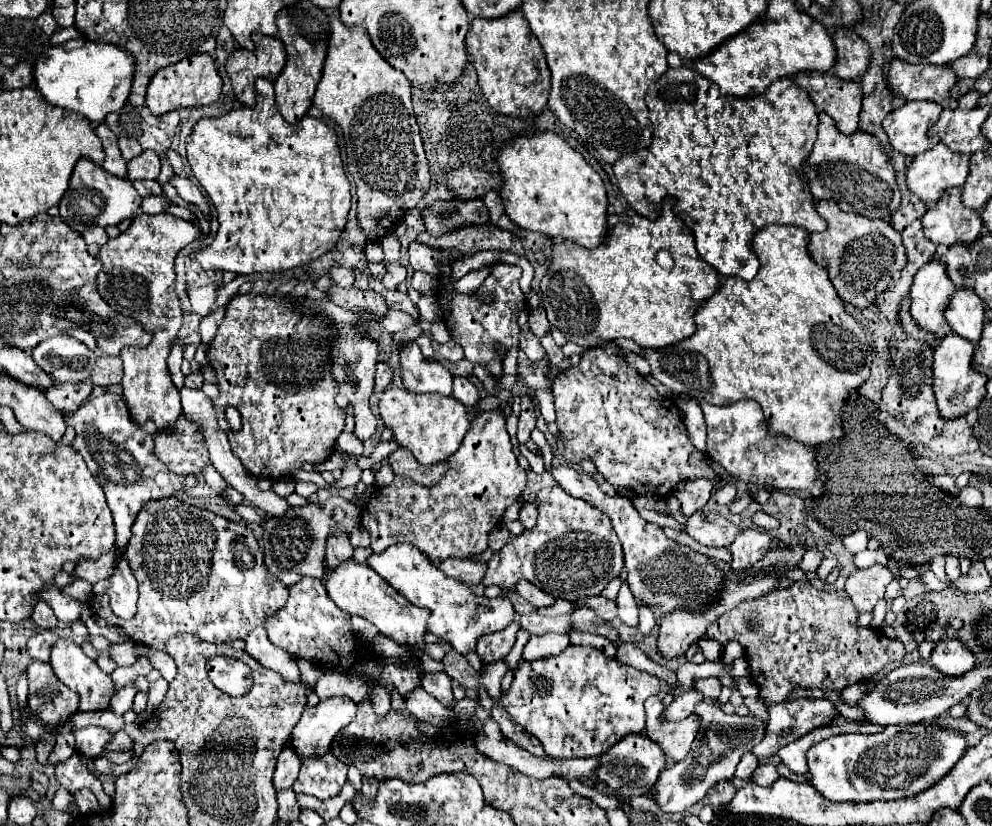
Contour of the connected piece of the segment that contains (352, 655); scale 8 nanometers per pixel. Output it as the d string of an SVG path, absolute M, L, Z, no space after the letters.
M304 576L298 584L290 586L290 598L282 610L278 610L270 620L264 624L270 642L284 648L292 656L306 658L314 664L334 668L334 670L352 670L356 662L374 660L376 656L368 650L366 644L358 642L352 626L350 616L342 612L328 596L322 580Z

